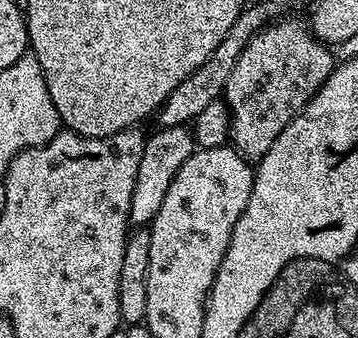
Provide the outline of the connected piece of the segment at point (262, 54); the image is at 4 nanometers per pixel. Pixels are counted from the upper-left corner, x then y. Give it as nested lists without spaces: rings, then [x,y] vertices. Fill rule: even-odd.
[[[301,17],[273,22],[248,40],[228,76],[224,101],[230,110],[229,141],[247,160],[262,158],[276,144],[276,136],[312,100],[336,65],[336,54],[321,42]]]

